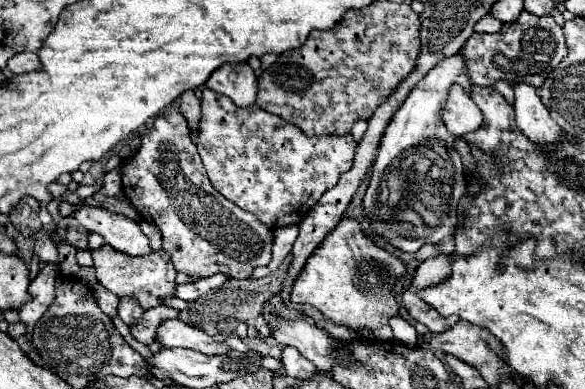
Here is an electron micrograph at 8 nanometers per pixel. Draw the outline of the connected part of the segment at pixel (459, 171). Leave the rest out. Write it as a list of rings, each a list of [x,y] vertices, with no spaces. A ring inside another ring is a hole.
[[[461,51],[429,69],[395,111],[381,137],[371,183],[363,199],[365,213],[375,217],[377,231],[407,253],[417,253],[427,243],[439,243],[443,237],[453,235],[457,227],[457,203],[465,195],[467,183],[461,157],[453,147],[457,137],[447,131],[441,119],[453,83],[461,85],[467,95],[471,93],[473,83]]]

